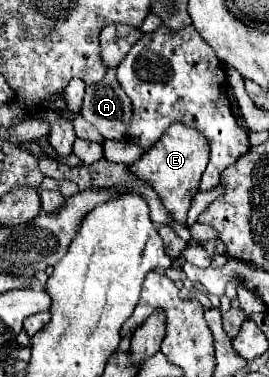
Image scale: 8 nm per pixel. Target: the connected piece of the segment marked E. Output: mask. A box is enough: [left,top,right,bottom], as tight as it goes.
[130,123,210,223]

